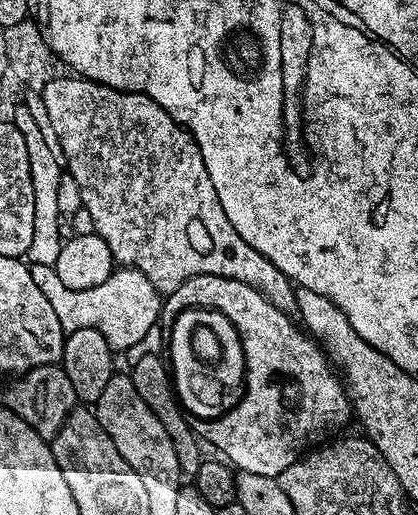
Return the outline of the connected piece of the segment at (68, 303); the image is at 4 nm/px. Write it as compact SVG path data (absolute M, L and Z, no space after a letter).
M31 264L34 284L46 300L50 300L50 308L58 312L58 324L62 324L65 332L78 328L94 328L106 336L106 344L114 352L120 352L127 346L136 346L160 322L162 295L160 291L146 280L141 270L131 268L113 269L112 275L102 284L85 290L66 288L62 280L58 280L55 266Z

